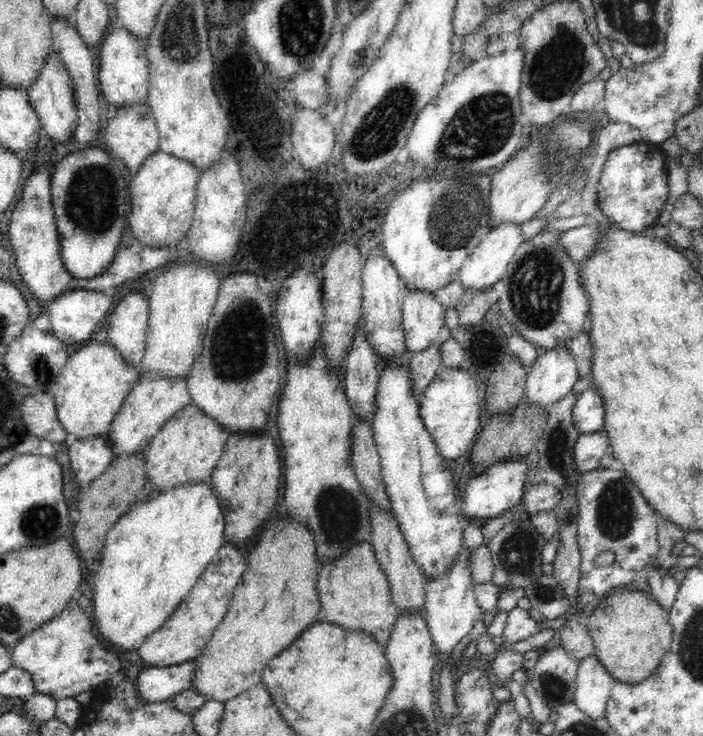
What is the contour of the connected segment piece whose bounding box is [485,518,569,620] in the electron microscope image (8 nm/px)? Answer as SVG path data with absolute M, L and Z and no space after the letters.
M530 519L508 522L485 544L492 554L492 581L496 587L522 588L525 598L542 614L543 619L553 620L564 615L569 608L569 597L564 588L542 573L543 549L546 539L531 523Z

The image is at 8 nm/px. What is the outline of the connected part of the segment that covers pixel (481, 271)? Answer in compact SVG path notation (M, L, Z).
M502 224L497 228L488 230L476 245L476 248L471 250L469 257L462 263L457 279L468 290L489 289L504 276L509 262L522 242L521 226L516 224Z

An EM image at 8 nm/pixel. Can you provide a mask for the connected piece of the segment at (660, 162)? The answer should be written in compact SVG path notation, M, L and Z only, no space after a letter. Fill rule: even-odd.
M646 141L612 150L604 163L597 184L602 213L611 218L620 229L633 233L642 233L653 227L668 198L666 160L660 146Z

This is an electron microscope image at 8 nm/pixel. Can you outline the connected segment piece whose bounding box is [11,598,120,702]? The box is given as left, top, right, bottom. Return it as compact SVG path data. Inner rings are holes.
M74 598L66 603L58 616L12 646L11 666L30 673L35 694L47 695L56 702L92 691L120 671L118 654L100 645L92 628L90 618Z

